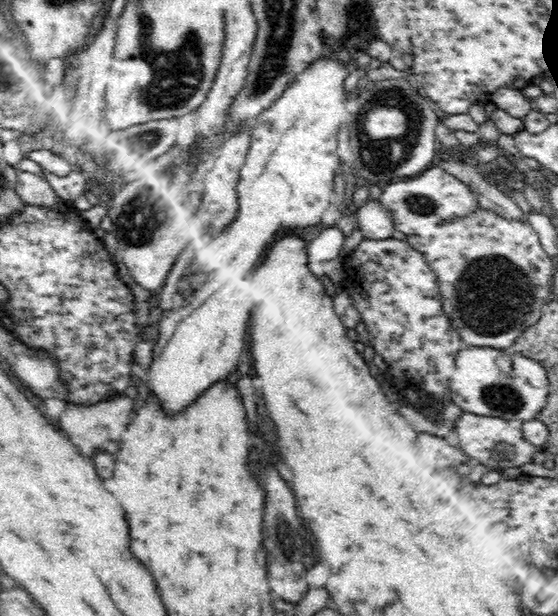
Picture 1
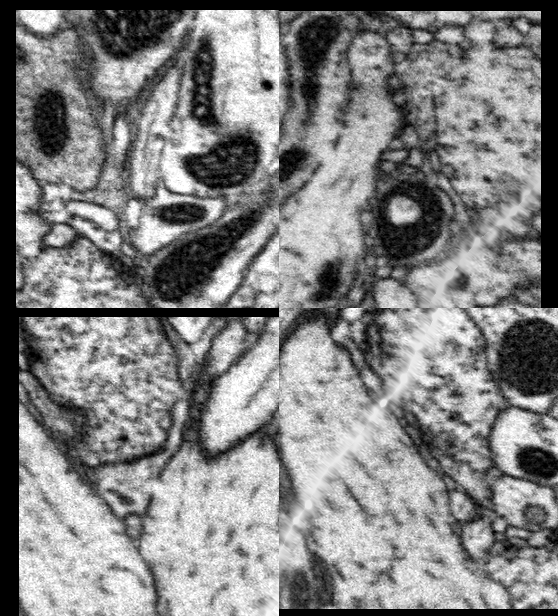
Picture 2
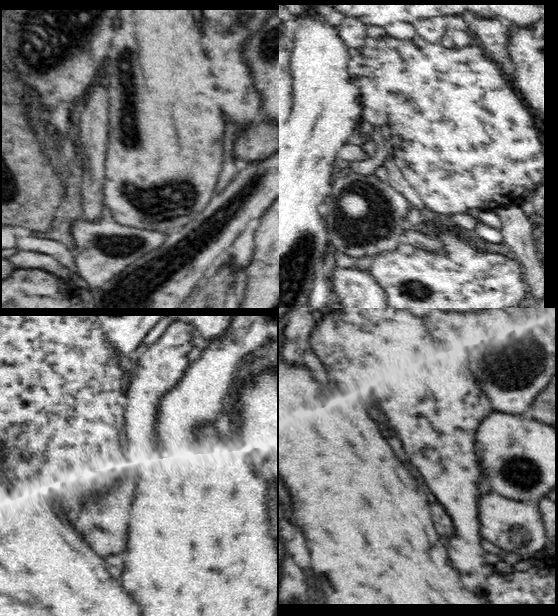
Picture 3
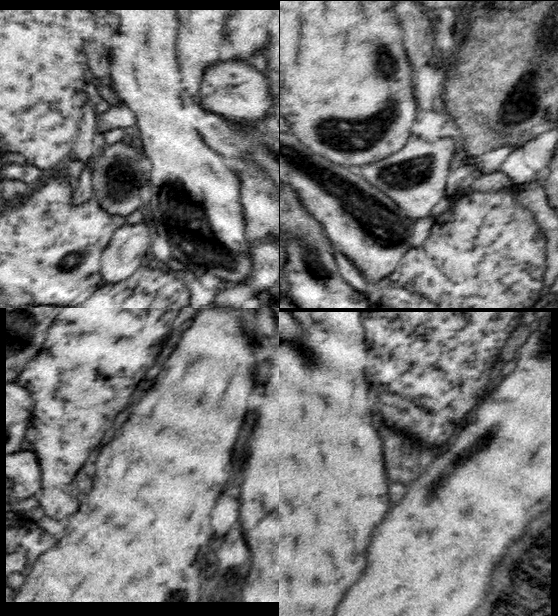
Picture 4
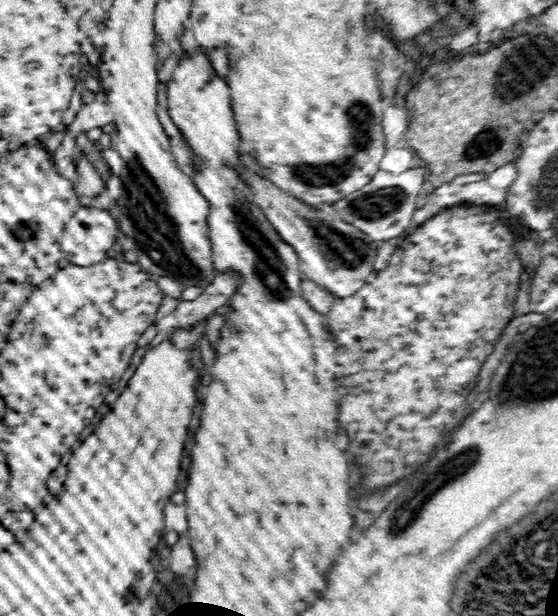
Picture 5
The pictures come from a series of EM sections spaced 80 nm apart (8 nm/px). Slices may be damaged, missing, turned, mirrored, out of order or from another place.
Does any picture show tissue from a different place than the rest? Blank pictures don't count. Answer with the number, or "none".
none

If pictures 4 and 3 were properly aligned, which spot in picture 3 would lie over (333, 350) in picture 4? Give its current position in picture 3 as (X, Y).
(158, 419)

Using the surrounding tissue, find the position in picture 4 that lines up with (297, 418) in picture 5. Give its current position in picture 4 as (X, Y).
(327, 414)

